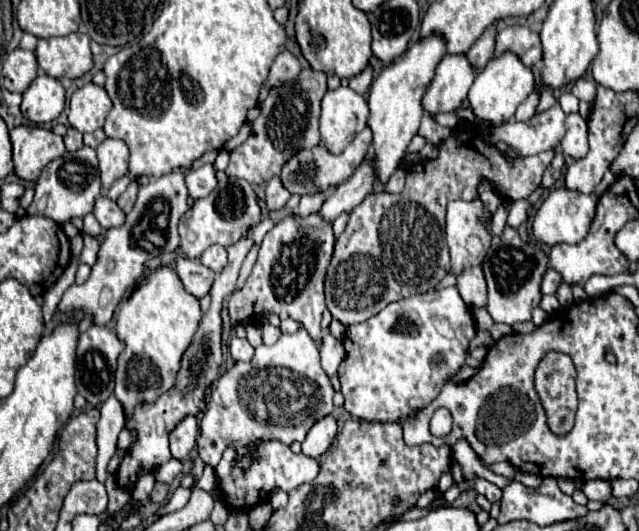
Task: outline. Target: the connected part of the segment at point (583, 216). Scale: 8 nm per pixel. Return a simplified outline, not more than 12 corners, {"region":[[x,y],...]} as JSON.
{"region":[[549,192],[533,234],[549,246],[581,242],[599,196]]}

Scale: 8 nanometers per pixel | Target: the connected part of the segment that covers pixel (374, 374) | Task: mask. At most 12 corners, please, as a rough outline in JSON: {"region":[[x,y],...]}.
{"region":[[457,288],[345,332],[345,410],[399,422],[465,364]]}

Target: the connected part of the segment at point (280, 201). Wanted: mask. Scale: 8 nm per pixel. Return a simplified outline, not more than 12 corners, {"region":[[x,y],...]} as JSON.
{"region":[[275,176],[267,182],[265,200],[269,210],[283,208],[289,190]]}

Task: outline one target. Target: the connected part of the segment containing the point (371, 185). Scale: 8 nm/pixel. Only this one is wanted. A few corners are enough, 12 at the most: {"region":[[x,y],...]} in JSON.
{"region":[[363,164],[339,184],[319,214],[335,220],[375,190],[373,168]]}

